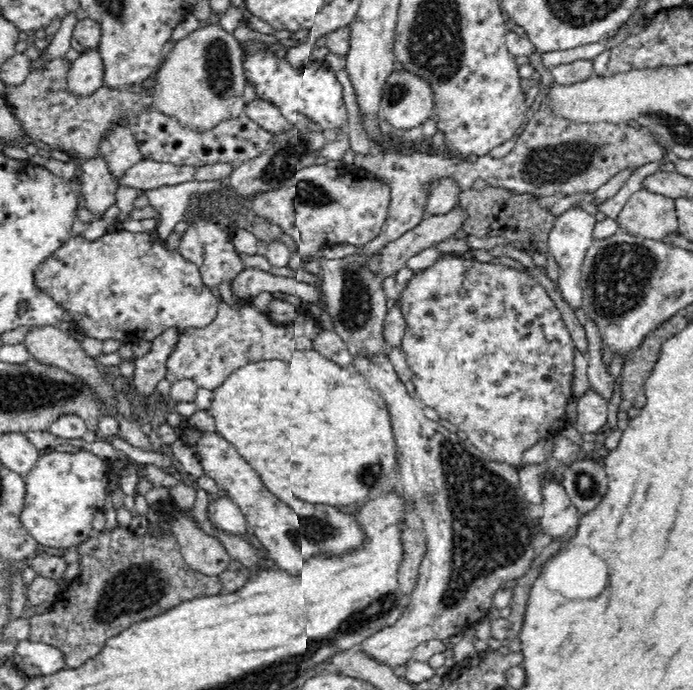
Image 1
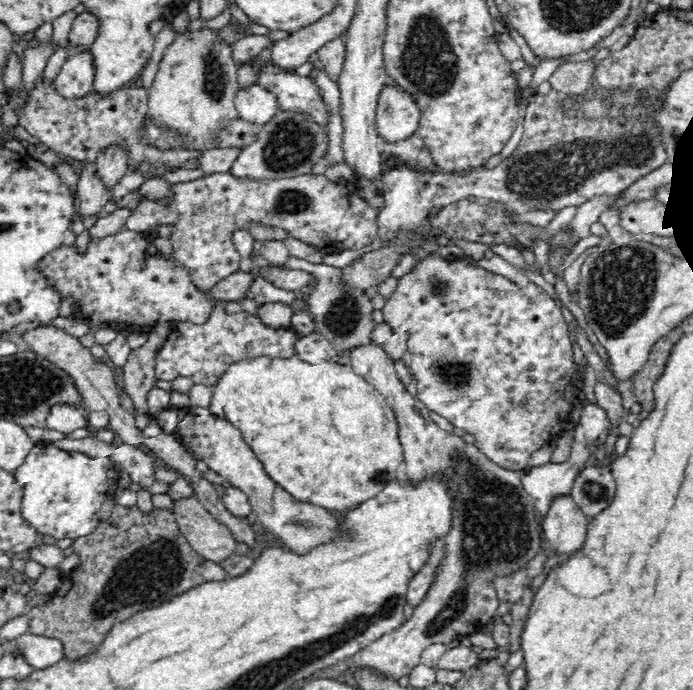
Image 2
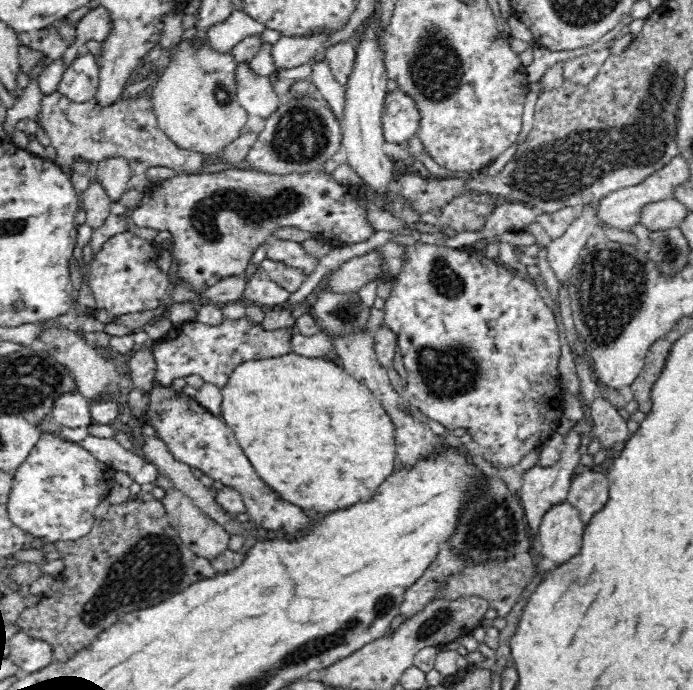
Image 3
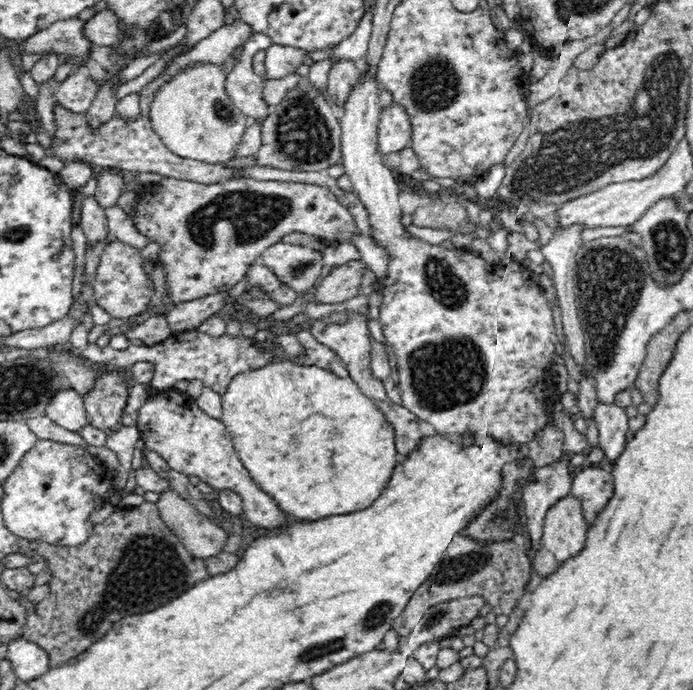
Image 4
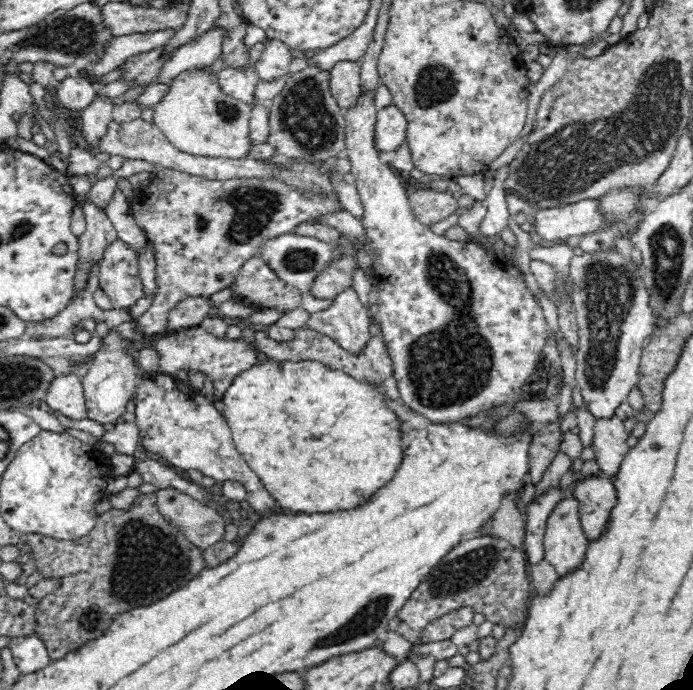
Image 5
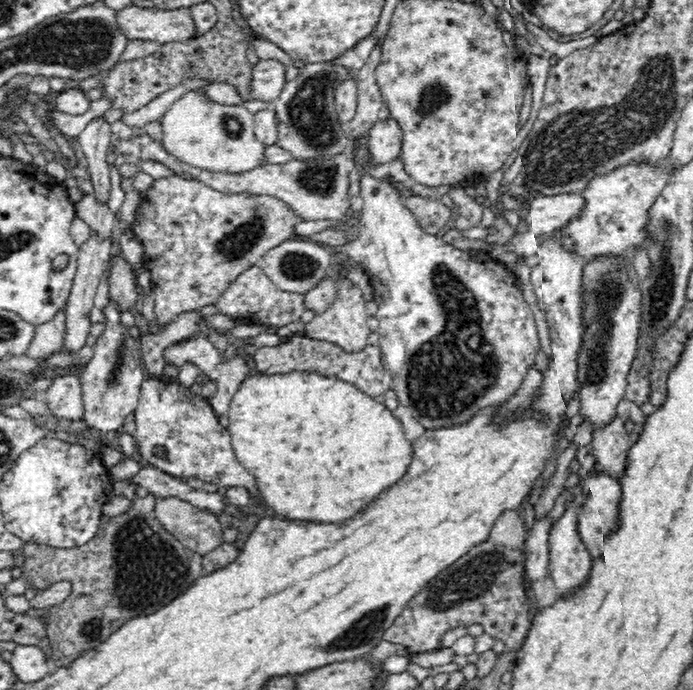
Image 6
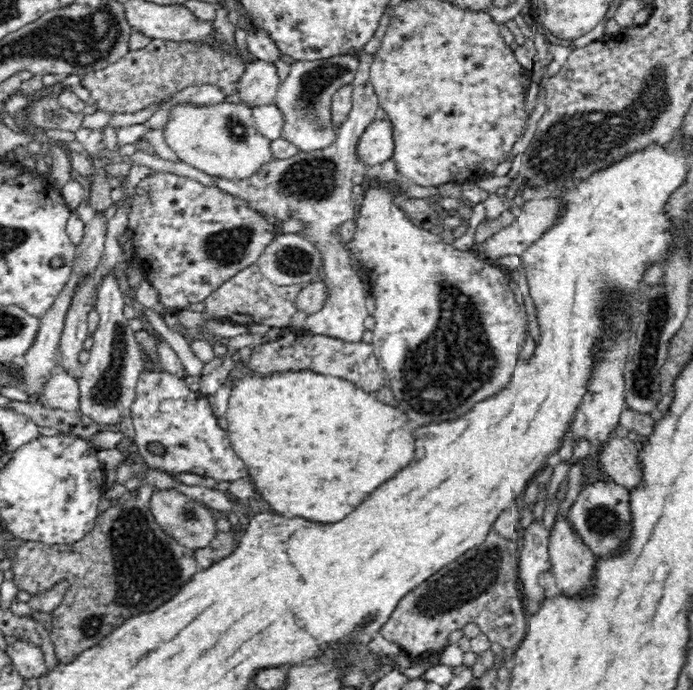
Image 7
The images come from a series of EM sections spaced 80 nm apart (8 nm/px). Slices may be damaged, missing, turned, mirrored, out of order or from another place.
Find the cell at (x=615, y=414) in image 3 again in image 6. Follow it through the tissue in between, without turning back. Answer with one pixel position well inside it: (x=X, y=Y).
(x=608, y=444)

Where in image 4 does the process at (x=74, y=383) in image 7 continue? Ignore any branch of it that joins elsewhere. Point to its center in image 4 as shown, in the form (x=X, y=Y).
(x=68, y=411)

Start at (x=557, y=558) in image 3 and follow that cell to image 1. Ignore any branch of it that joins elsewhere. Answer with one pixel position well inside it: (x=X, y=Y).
(x=559, y=519)

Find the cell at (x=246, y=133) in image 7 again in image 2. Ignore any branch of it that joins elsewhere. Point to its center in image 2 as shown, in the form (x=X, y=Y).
(x=196, y=86)

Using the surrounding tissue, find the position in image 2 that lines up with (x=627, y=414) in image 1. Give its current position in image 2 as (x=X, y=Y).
(x=633, y=419)

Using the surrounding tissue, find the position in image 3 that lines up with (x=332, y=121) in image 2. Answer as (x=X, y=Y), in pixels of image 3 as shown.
(x=338, y=119)

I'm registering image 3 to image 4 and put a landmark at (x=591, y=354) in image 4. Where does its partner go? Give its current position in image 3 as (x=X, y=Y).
(x=589, y=360)

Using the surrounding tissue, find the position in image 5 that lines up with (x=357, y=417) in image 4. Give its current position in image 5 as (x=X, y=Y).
(x=359, y=411)

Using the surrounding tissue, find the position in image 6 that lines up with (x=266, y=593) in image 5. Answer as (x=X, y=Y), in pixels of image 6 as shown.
(x=268, y=602)

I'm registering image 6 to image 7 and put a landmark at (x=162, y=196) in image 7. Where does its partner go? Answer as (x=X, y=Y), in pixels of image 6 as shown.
(x=164, y=199)

